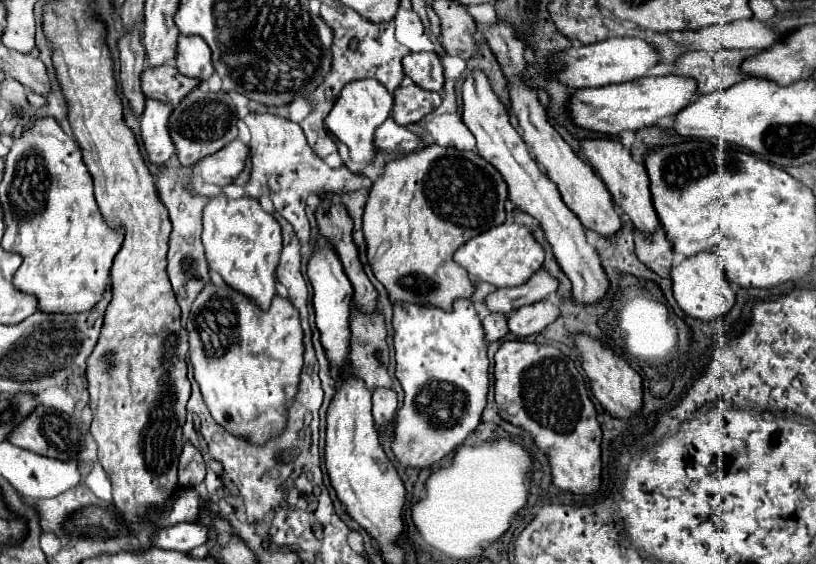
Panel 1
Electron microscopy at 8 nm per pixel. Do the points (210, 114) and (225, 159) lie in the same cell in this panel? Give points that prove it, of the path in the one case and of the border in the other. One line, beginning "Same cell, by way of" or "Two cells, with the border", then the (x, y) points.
Two cells, with the border (191, 169), (200, 160), (213, 155), (213, 153), (218, 153), (225, 145), (238, 139)

